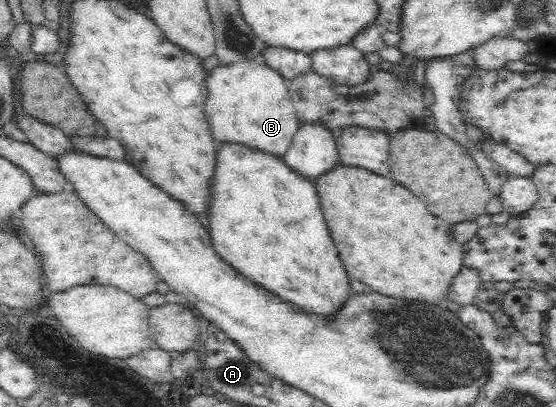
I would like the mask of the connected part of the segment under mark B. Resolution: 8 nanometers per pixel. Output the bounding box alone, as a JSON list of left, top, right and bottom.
[205,59,299,156]

